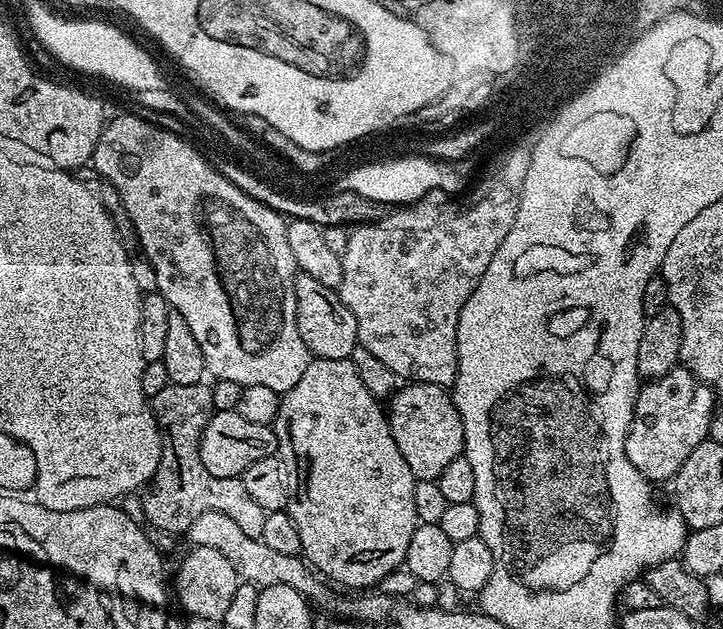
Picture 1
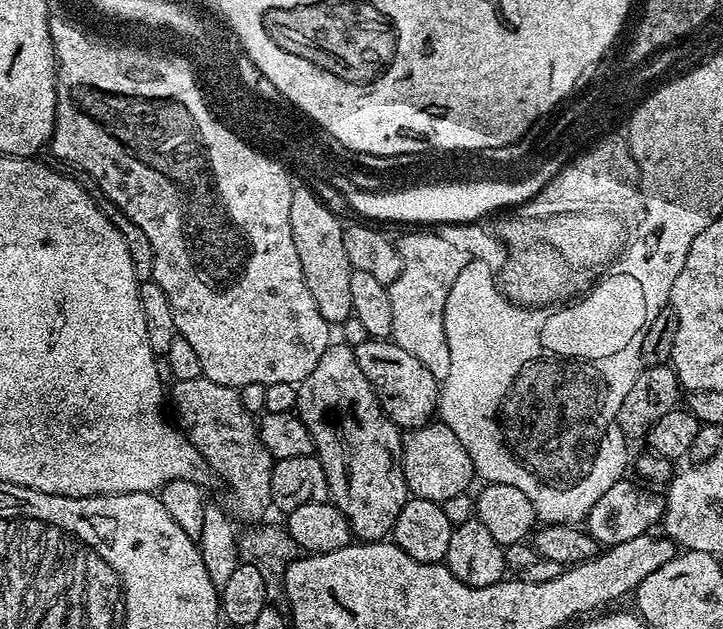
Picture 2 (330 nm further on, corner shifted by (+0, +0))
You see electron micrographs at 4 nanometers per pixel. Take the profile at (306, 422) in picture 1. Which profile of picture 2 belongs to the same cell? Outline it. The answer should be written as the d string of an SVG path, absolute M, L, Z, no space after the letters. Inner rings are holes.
M333 342L329 344L326 354L318 358L318 366L310 370L307 378L298 385L296 389L296 407L294 409L301 422L306 426L306 430L312 439L314 455L320 460L322 470L326 472L326 482L328 483L328 498L334 507L342 512L347 518L349 526L352 528L352 535L357 541L371 542L373 540L384 540L391 533L392 527L396 524L398 514L402 514L402 506L410 498L407 482L403 476L403 466L401 464L401 429L396 427L396 423L390 419L382 410L370 382L366 382L366 374L362 374L362 366L358 366L358 358L355 351L343 342Z

